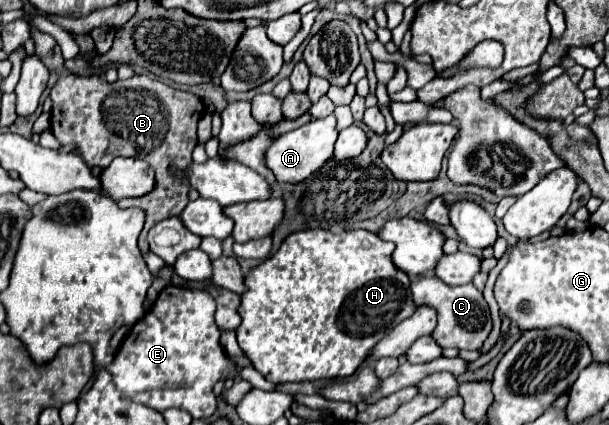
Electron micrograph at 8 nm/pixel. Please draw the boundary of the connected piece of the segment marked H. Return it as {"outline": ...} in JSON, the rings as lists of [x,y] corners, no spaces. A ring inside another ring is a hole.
{"outline":[[[304,230],[304,232],[296,232],[290,234],[284,244],[280,246],[280,250],[276,254],[272,254],[268,260],[264,260],[260,266],[256,266],[248,276],[246,276],[246,292],[242,294],[242,306],[240,306],[240,316],[242,316],[242,324],[236,328],[238,334],[238,344],[244,350],[244,354],[250,358],[252,366],[270,382],[278,384],[278,382],[304,382],[304,380],[324,380],[324,378],[344,378],[356,372],[356,368],[370,356],[372,348],[396,326],[400,324],[404,318],[412,316],[416,306],[412,302],[412,292],[410,292],[410,276],[396,268],[396,264],[392,262],[392,252],[394,252],[394,244],[382,240],[378,234],[368,232],[368,230],[348,230],[348,232],[340,232],[340,234],[332,234],[330,230]]]}

